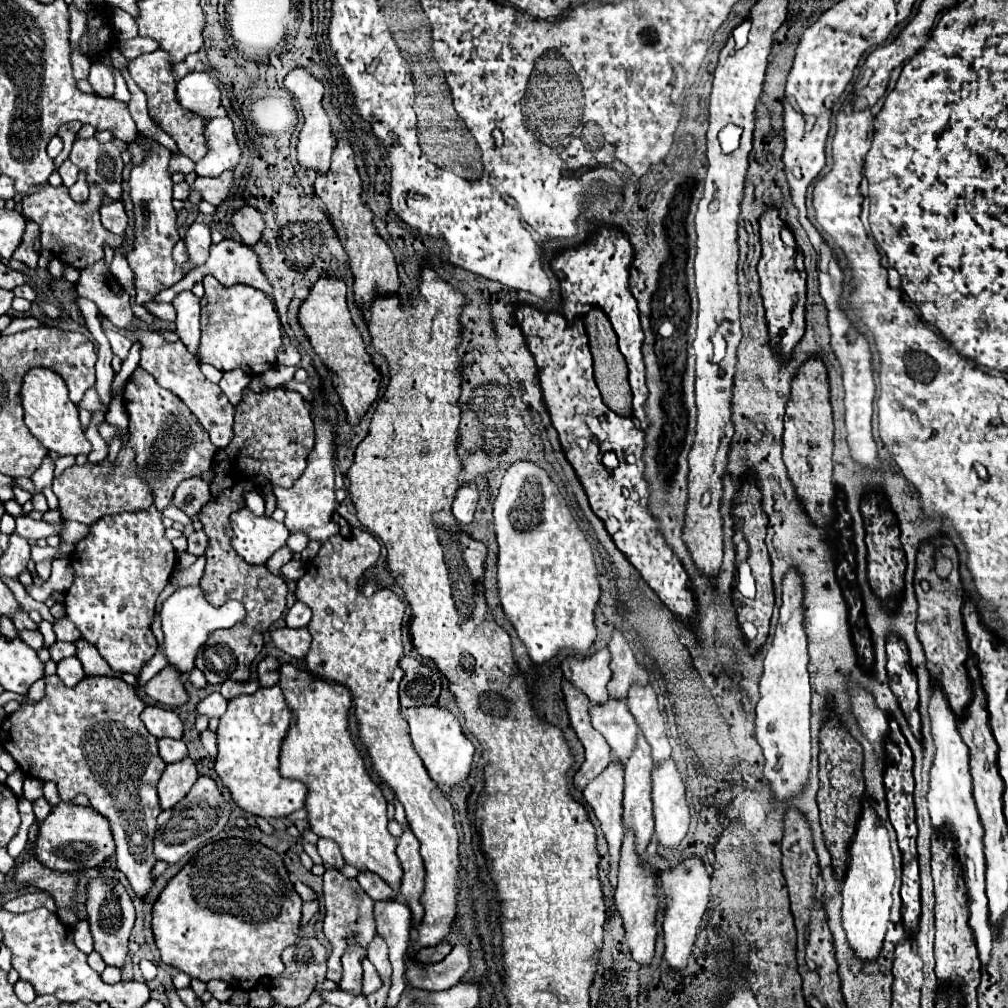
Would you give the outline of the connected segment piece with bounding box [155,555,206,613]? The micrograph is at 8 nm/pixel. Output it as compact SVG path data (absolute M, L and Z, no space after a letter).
M202 555L199 556L197 561L195 561L195 563L193 563L188 569L175 569L168 584L157 599L155 611L160 613L163 602L177 589L189 585L198 585L203 576L205 564L205 555Z

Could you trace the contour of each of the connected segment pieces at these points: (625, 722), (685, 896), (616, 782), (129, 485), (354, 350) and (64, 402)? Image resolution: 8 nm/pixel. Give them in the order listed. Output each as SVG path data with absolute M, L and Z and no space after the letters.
M609 697L601 707L591 707L591 725L607 739L613 759L625 763L631 757L639 727L625 701Z
M689 857L681 861L677 867L667 869L661 875L661 891L667 901L665 919L663 919L663 935L665 935L665 961L671 969L683 969L687 965L687 957L697 937L697 927L701 923L703 913L709 905L709 887L711 877L705 869L705 861L701 857Z
M611 761L609 767L597 775L585 789L583 789L587 805L593 807L595 817L601 823L605 839L609 843L611 855L611 887L617 885L617 861L619 849L623 843L625 829L621 827L621 803L623 803L623 763Z
M103 421L99 425L99 435L105 439L105 443L109 443L109 439L113 439L113 435L121 435L121 451L117 453L119 471L113 463L109 463L109 459L105 459L101 463L73 465L73 467L65 469L61 477L55 477L51 487L59 499L61 517L65 521L79 521L85 525L93 525L97 519L101 519L105 515L115 515L115 513L123 513L123 511L145 511L153 505L153 493L151 493L149 485L145 483L145 479L139 477L139 473L137 473L135 451L129 445L129 431L117 431L117 427Z
M319 277L309 297L299 307L299 323L309 335L315 353L331 371L333 385L347 411L349 423L351 425L359 423L359 419L365 415L365 411L377 397L381 385L381 373L373 365L367 345L363 343L363 337L355 327L351 313L347 309L347 285L337 277Z
M35 367L29 369L23 375L21 385L21 405L25 411L25 423L29 431L49 449L57 451L59 455L79 455L89 453L91 443L87 441L81 425L79 425L79 413L77 405L67 395L67 385L61 375L47 367Z

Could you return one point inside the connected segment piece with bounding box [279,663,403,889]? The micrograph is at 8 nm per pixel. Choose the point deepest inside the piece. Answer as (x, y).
(344, 804)

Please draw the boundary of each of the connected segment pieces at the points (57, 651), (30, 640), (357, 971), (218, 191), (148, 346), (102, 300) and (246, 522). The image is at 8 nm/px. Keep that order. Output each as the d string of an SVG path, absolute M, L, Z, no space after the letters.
M57 641L49 651L51 651L51 659L53 659L55 663L59 663L61 659L65 659L65 657L69 657L69 655L77 655L75 643L61 643L61 641Z
M33 629L33 631L19 631L17 633L19 639L23 639L29 647L33 647L35 651L39 651L43 647L43 635L39 629Z
M349 937L349 947L343 955L343 981L339 983L339 987L343 991L349 991L353 995L359 995L361 993L361 973L363 973L363 967L361 967L361 961L367 957L367 951L363 947L359 947L355 943L353 937Z
M223 171L219 177L197 177L195 181L197 191L201 191L203 199L213 203L213 205L221 205L225 199L231 197L233 191L233 171Z
M135 327L135 341L141 345L139 365L147 373L151 373L161 387L175 393L191 409L191 413L197 417L197 421L209 433L211 443L217 449L229 447L229 443L233 439L235 407L229 403L229 399L225 399L225 393L221 391L219 385L205 379L205 375L199 369L199 361L185 349L185 345L181 341L171 343L171 341L163 339L163 335L159 335L159 331L149 331L149 329L141 329L141 327Z
M105 259L93 263L93 267L85 267L75 289L81 297L91 299L117 329L133 327L131 299L105 265Z
M247 507L231 515L233 549L251 565L265 565L289 537L289 529L271 517L257 517Z

